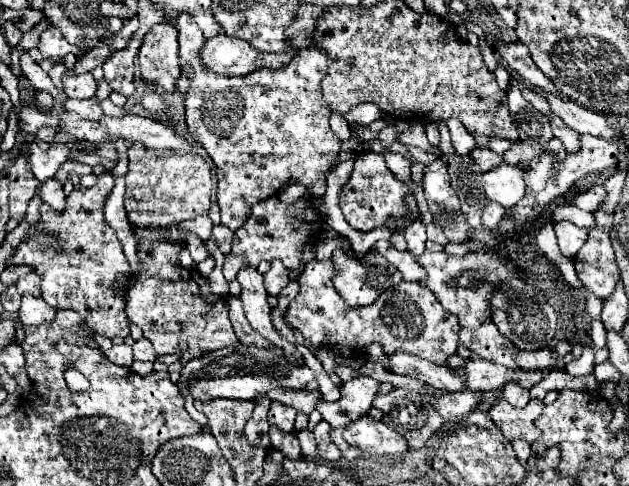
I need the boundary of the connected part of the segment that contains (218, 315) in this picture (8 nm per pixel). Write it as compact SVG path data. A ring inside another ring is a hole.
M135 235L135 239L139 247L139 269L127 293L127 317L143 329L143 339L135 341L133 345L135 359L155 363L157 353L167 355L183 351L181 361L187 363L207 351L239 343L229 321L229 309L225 305L225 299L211 293L205 277L177 265L181 243L159 239L151 241L139 235ZM181 343L187 343L187 347L181 349Z

